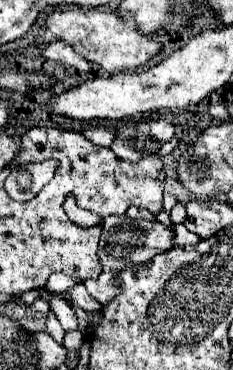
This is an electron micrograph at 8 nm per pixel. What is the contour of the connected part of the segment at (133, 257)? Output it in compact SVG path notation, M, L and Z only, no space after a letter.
M126 215L106 217L102 221L102 237L100 237L100 249L98 249L102 273L96 281L86 279L86 287L90 287L90 295L94 299L98 299L102 305L108 303L108 299L112 299L112 295L116 295L116 287L112 287L112 275L116 271L122 271L124 267L150 263L154 255L170 251L174 247L174 237L176 237L174 229L162 225L160 221L136 221L136 219L130 219Z

